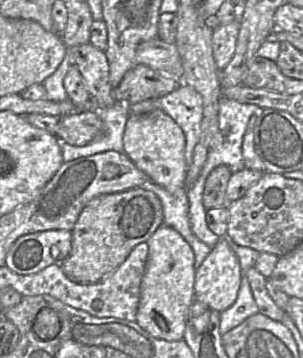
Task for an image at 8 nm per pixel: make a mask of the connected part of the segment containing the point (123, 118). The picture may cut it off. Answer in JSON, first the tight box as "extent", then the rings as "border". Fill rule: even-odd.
{"extent":[61,103,130,162],"border":[[[116,103],[114,106],[98,109],[98,114],[103,123],[102,134],[85,146],[72,146],[62,142],[61,151],[64,162],[106,151],[123,152],[123,134],[130,116],[126,104]]]}

